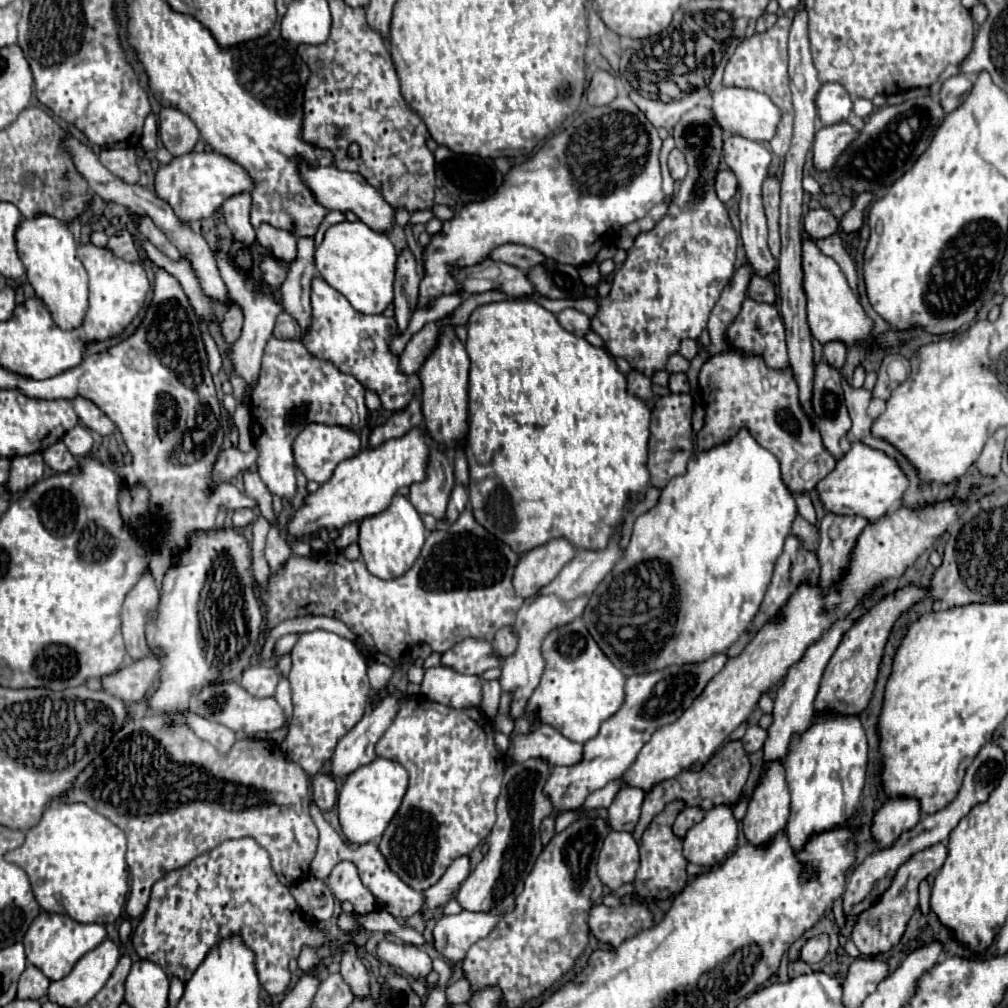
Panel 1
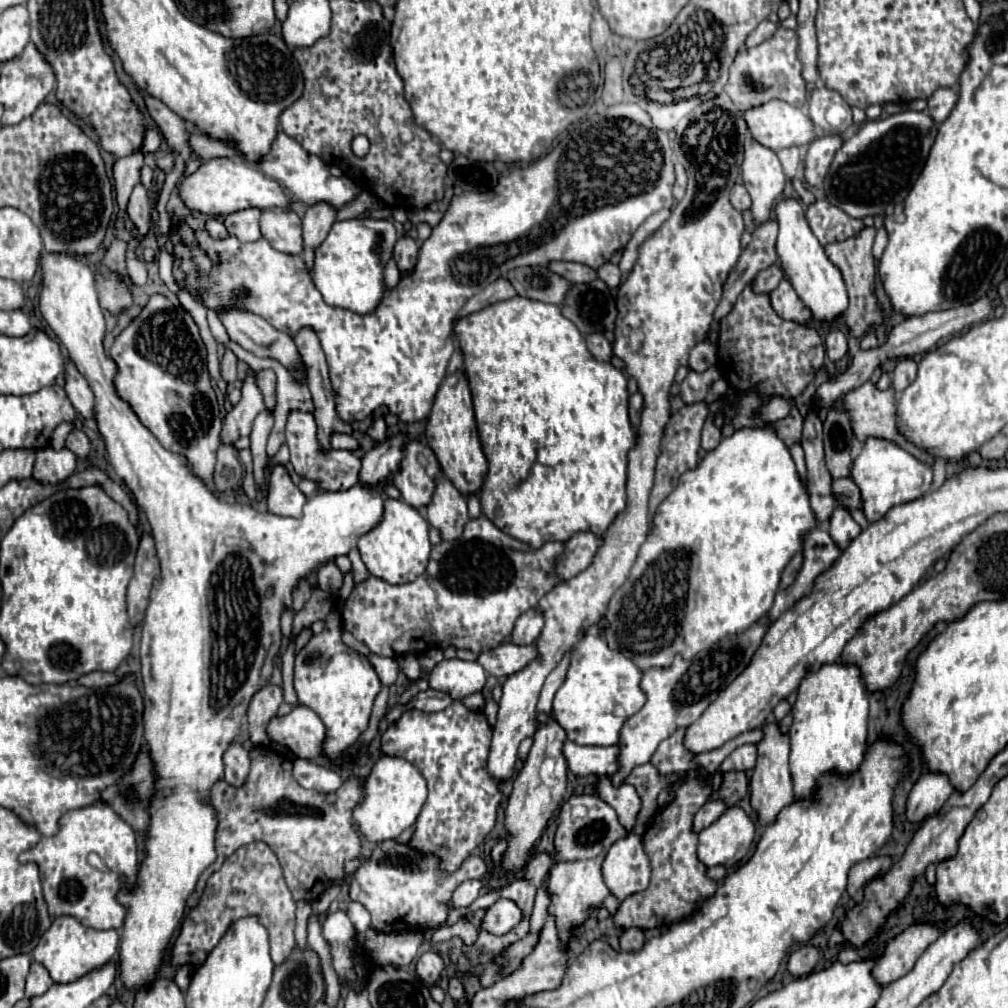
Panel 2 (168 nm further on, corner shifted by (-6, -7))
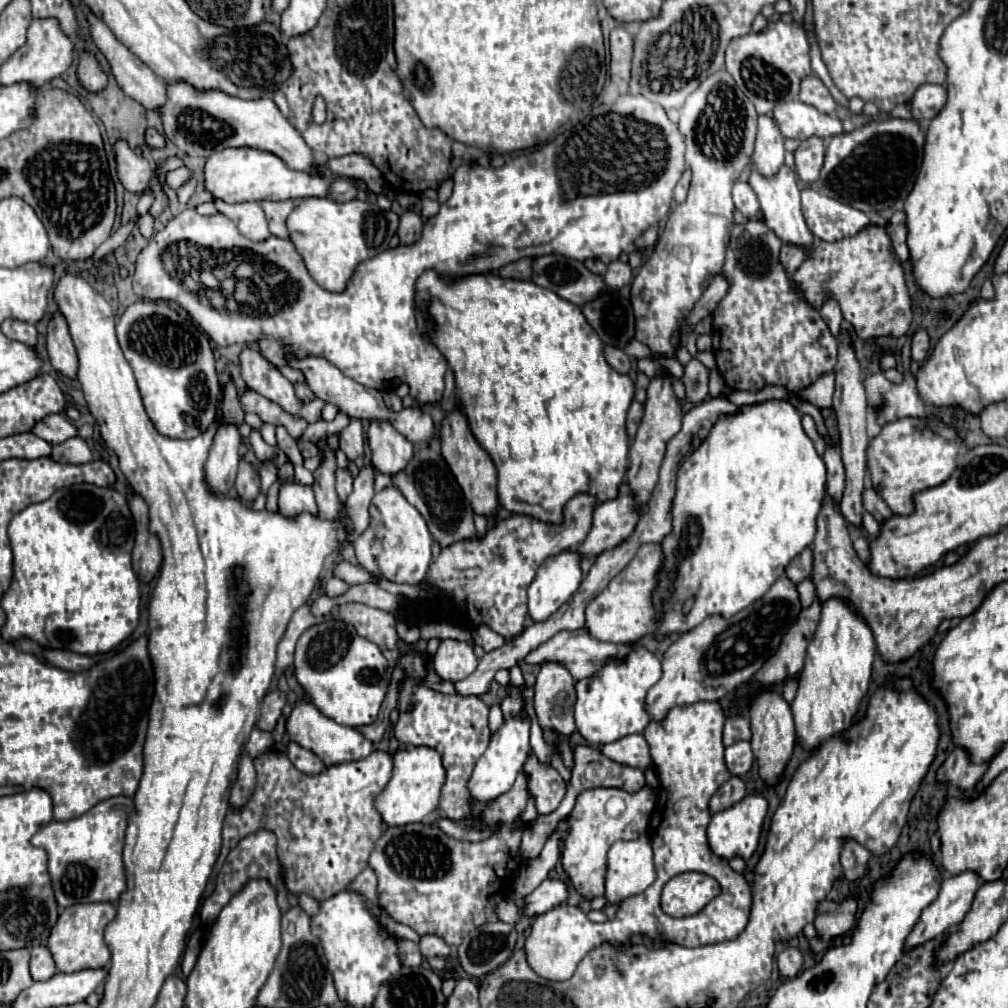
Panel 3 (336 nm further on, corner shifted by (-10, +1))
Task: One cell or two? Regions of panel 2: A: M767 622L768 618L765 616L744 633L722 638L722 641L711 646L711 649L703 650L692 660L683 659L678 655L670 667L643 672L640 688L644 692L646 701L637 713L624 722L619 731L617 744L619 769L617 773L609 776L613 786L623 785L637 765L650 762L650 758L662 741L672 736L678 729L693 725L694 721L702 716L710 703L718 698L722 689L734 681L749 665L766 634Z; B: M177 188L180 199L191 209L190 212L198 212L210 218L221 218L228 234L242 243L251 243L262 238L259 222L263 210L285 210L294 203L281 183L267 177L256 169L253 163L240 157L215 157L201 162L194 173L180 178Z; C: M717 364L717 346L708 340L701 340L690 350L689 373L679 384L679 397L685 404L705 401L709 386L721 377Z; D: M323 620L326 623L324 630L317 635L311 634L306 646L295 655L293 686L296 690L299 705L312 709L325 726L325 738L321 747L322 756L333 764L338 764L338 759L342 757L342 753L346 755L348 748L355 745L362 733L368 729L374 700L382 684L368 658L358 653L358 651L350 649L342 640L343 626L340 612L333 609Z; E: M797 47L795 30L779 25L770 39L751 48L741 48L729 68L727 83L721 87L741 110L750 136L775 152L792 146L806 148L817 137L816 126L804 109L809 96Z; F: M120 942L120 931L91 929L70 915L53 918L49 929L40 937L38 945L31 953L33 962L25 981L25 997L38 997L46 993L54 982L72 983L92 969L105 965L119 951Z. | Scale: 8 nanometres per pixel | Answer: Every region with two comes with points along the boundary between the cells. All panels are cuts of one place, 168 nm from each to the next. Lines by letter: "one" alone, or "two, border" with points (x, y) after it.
A: one
B: two, border (262, 210), (256, 206), (250, 206), (230, 212), (222, 219)
C: two, border (715, 367), (708, 367), (702, 372), (689, 370)
D: one
E: two, border (803, 108), (798, 108), (783, 100), (772, 99), (741, 110)
F: two, border (33, 962), (39, 962), (54, 981)

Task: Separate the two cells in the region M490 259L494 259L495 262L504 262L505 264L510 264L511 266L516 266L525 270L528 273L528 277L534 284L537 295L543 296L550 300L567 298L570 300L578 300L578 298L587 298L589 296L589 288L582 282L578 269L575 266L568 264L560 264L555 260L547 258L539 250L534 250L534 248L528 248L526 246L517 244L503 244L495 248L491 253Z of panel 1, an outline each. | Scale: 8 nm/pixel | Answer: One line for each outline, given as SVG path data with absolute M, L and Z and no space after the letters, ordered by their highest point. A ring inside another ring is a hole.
M503 244L495 248L490 259L516 266L525 271L535 269L535 266L544 265L544 262L547 262L547 256L544 256L539 250L517 244Z
M547 258L544 265L535 266L535 269L527 273L537 290L537 295L544 298L578 300L589 296L586 292L589 292L589 288L580 279L575 266L560 264Z

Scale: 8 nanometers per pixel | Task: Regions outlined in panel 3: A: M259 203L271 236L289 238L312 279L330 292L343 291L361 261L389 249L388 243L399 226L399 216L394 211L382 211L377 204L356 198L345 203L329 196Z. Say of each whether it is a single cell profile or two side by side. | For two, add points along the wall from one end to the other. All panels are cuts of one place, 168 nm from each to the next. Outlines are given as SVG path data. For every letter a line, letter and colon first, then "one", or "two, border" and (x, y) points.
A: two, border (296, 201), (285, 219), (285, 227), (289, 237)

